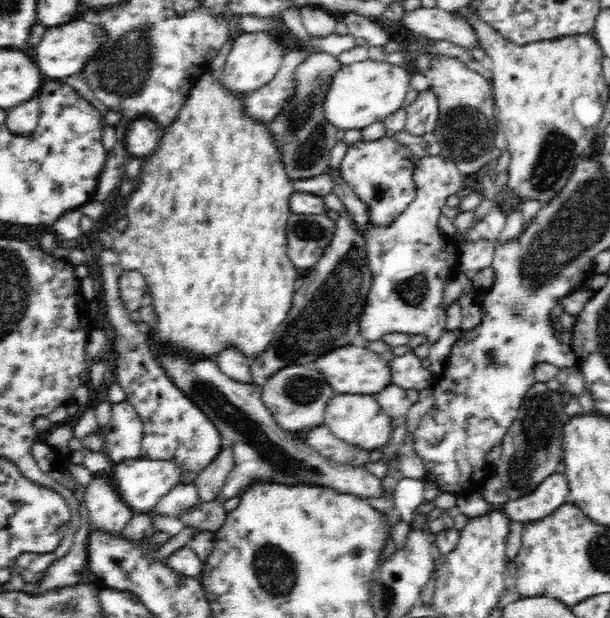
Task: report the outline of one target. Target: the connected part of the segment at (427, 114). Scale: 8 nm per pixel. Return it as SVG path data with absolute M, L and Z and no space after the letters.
M430 89L419 91L416 99L407 106L405 128L413 136L433 133L438 119L437 97Z

